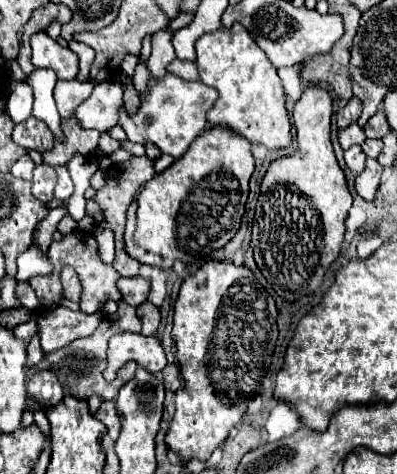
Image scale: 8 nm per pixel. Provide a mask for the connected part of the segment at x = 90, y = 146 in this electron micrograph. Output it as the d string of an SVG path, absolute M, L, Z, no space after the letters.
M77 117L61 119L61 131L63 131L63 139L57 139L55 147L43 153L43 163L57 167L57 165L65 165L65 161L69 161L77 153L83 157L93 157L97 153L99 131L83 129Z

